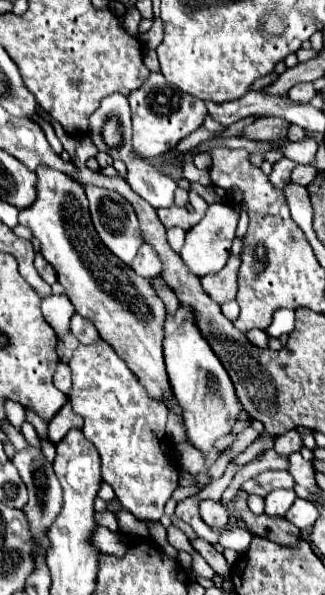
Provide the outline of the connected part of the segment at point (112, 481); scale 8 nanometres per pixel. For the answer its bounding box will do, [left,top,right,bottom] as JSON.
[69,339,179,521]

